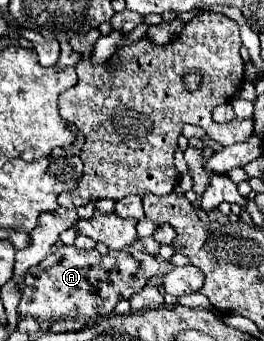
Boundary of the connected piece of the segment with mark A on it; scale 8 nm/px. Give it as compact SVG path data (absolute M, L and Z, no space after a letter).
M61 246L55 254L49 254L43 262L29 270L19 302L19 314L33 316L37 320L109 316L119 298L129 300L131 294L141 292L147 280L157 272L157 258L139 246L111 250L109 254Z

